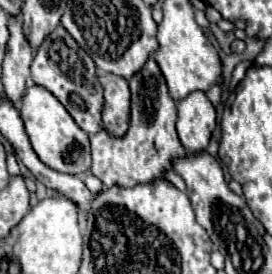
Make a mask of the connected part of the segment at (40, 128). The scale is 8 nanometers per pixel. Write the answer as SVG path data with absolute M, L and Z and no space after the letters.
M28 84L20 100L20 116L24 120L24 128L34 152L46 166L66 174L84 174L90 170L88 134L78 128L78 124L72 120L72 116L66 112L66 108L58 102L54 94L50 94L42 86Z

